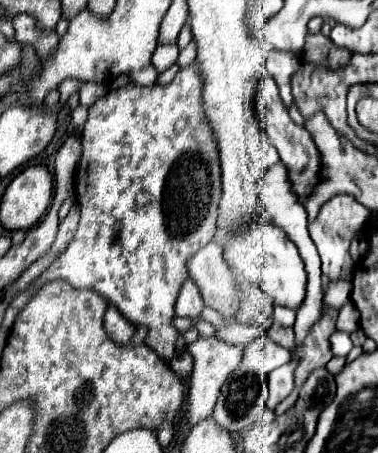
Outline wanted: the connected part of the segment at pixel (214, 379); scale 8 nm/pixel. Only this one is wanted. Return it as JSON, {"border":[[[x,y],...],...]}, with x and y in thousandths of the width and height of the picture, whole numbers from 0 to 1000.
{"border":[[[526,744],[516,757],[495,762],[495,775],[511,784],[516,810],[511,823],[500,832],[500,854],[495,854],[495,934],[500,943],[516,943],[521,934],[542,929],[558,912],[563,898],[574,890],[585,850],[595,845],[595,837],[606,832],[606,823],[638,801],[643,788],[643,766],[638,762],[601,762],[585,748],[548,748],[548,744]]]}

